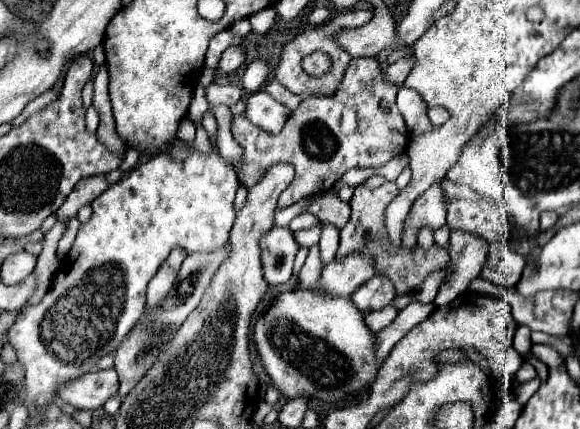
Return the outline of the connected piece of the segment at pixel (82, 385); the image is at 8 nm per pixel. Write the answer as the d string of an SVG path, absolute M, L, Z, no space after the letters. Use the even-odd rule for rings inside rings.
M115 369L93 371L63 383L63 387L59 387L57 401L69 403L75 409L97 409L117 393L117 387L119 381Z

